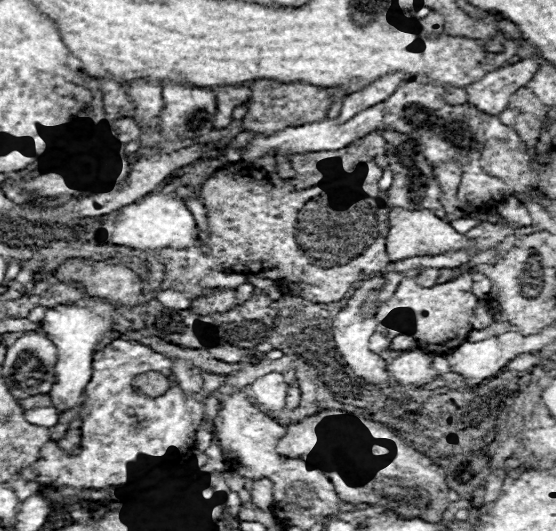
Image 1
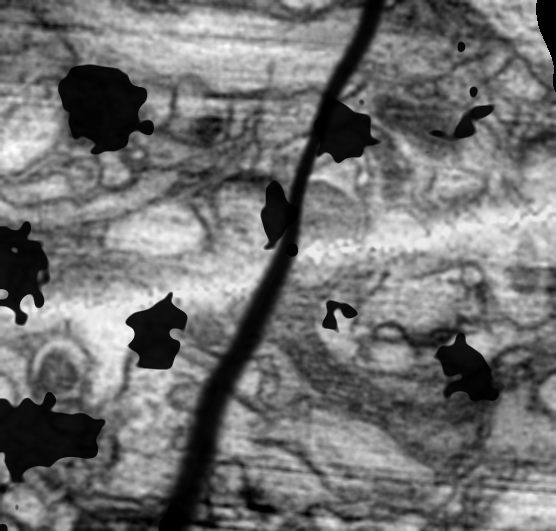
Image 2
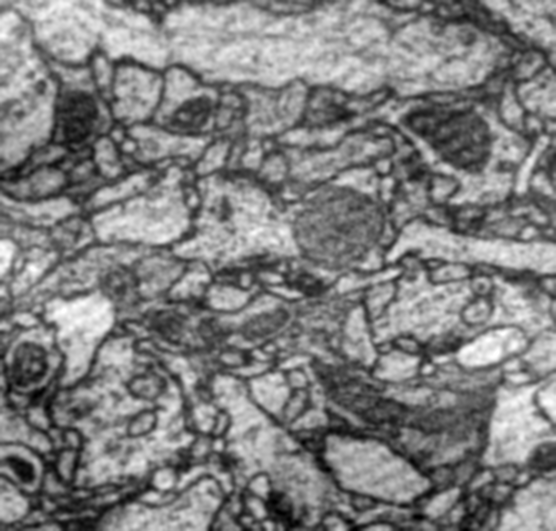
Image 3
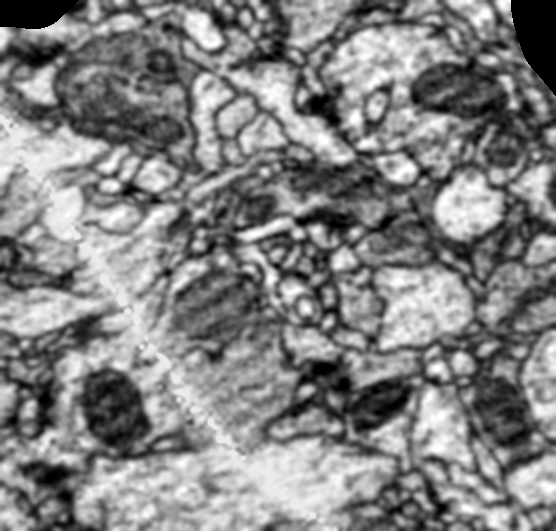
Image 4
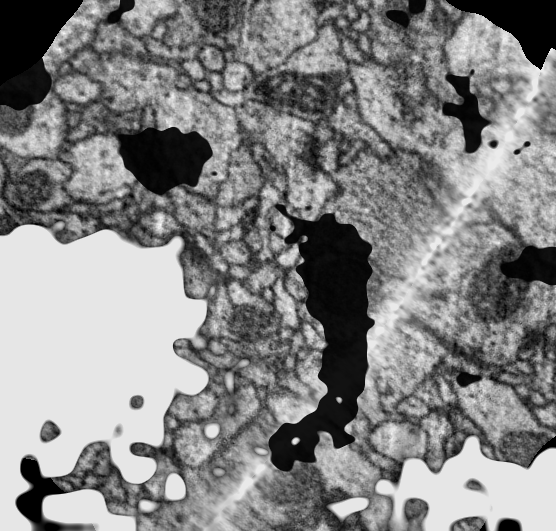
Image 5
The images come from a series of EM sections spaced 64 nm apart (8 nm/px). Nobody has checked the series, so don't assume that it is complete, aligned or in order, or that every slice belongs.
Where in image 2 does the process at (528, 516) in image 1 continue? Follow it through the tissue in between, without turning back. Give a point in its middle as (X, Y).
(541, 520)

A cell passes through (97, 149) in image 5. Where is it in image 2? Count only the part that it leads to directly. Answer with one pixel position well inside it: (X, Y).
(109, 331)

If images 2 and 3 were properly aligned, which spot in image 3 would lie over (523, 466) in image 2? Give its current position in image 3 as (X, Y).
(526, 471)

